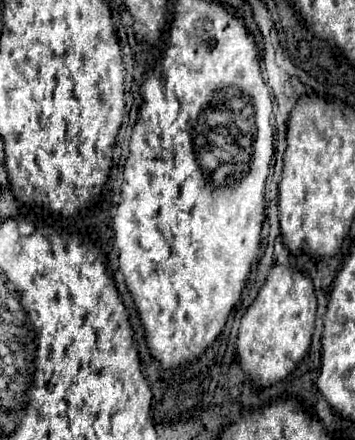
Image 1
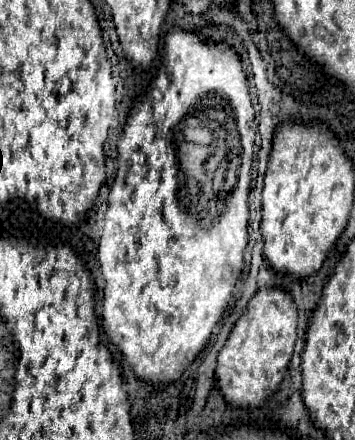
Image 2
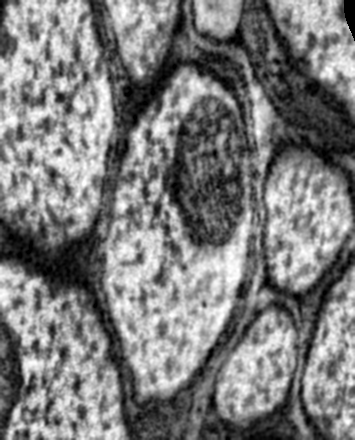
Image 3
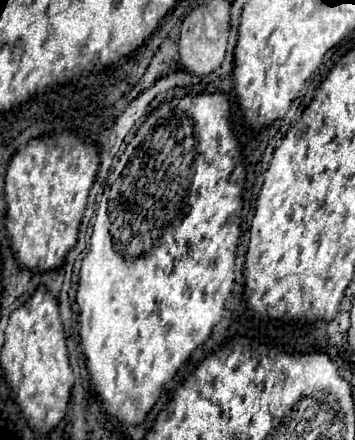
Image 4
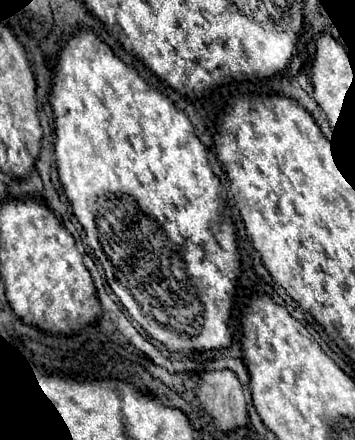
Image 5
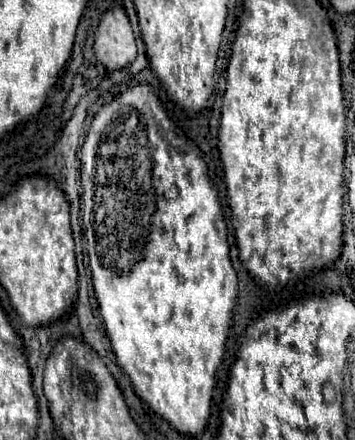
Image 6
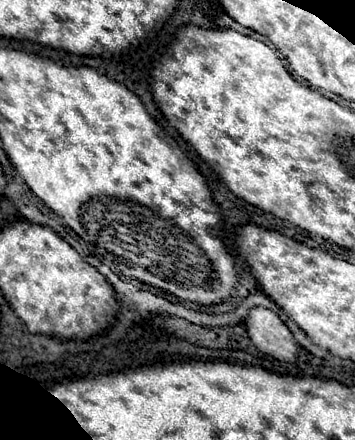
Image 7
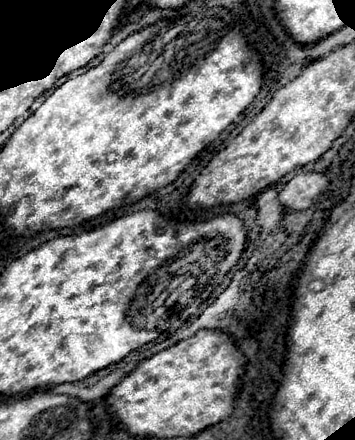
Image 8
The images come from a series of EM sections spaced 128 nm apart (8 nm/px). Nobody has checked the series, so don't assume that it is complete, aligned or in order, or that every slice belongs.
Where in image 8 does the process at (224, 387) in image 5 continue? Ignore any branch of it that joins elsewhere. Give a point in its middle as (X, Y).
(297, 196)

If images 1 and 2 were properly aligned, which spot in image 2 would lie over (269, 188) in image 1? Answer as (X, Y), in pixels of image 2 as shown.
(253, 190)

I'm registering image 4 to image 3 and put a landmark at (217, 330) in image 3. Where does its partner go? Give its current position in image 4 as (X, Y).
(96, 317)

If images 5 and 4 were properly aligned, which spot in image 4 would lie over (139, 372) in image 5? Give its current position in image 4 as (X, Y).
(120, 96)

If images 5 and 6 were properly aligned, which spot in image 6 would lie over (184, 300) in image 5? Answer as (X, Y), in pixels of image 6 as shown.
(135, 129)

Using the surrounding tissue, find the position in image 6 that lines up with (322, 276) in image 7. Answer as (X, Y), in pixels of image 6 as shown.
(192, 44)

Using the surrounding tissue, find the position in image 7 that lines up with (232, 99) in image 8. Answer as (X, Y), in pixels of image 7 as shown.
(327, 228)

